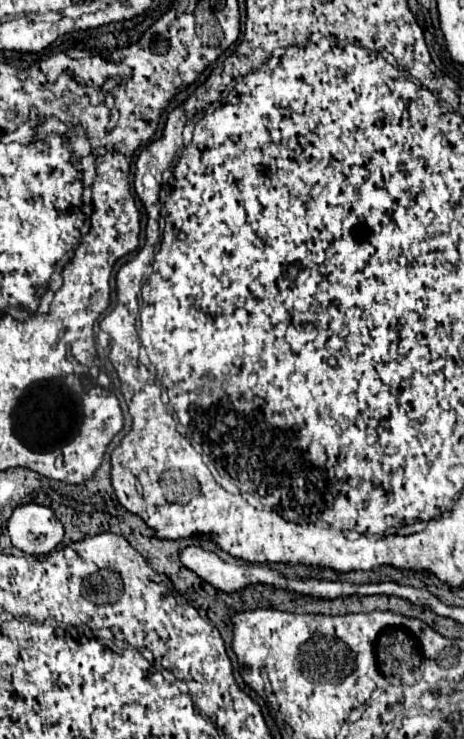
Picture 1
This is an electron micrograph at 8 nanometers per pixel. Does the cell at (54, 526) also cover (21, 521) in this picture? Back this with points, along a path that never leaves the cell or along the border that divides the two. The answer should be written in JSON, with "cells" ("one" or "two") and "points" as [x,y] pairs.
{"cells":"one","points":[[37,524]]}

